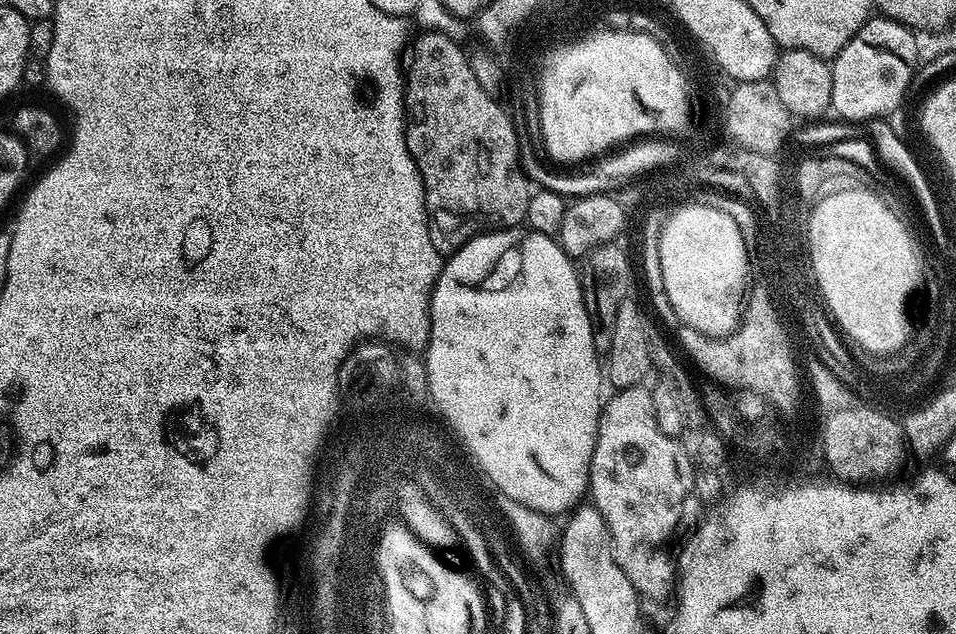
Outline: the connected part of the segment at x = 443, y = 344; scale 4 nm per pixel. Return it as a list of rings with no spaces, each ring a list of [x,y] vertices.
[[[527,226],[501,228],[498,232],[481,232],[451,253],[445,259],[444,269],[432,291],[432,318],[436,321],[436,333],[430,348],[430,388],[436,391],[438,407],[444,408],[445,414],[459,426],[462,439],[468,440],[479,464],[484,464],[485,474],[493,479],[497,489],[553,518],[571,513],[589,491],[588,471],[592,465],[592,451],[598,438],[602,411],[602,356],[594,346],[590,314],[584,305],[584,292],[580,289],[580,273],[577,265],[572,264],[575,264],[573,257],[553,237],[534,232]]]

